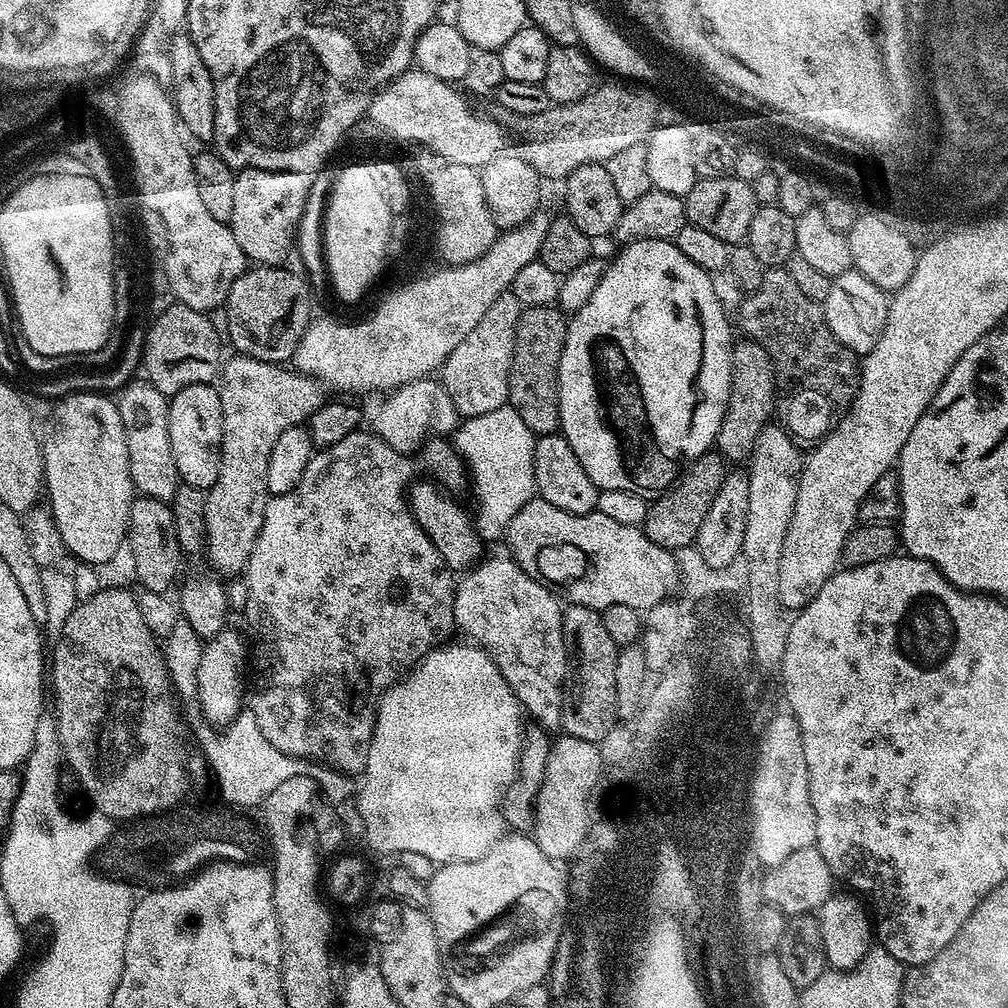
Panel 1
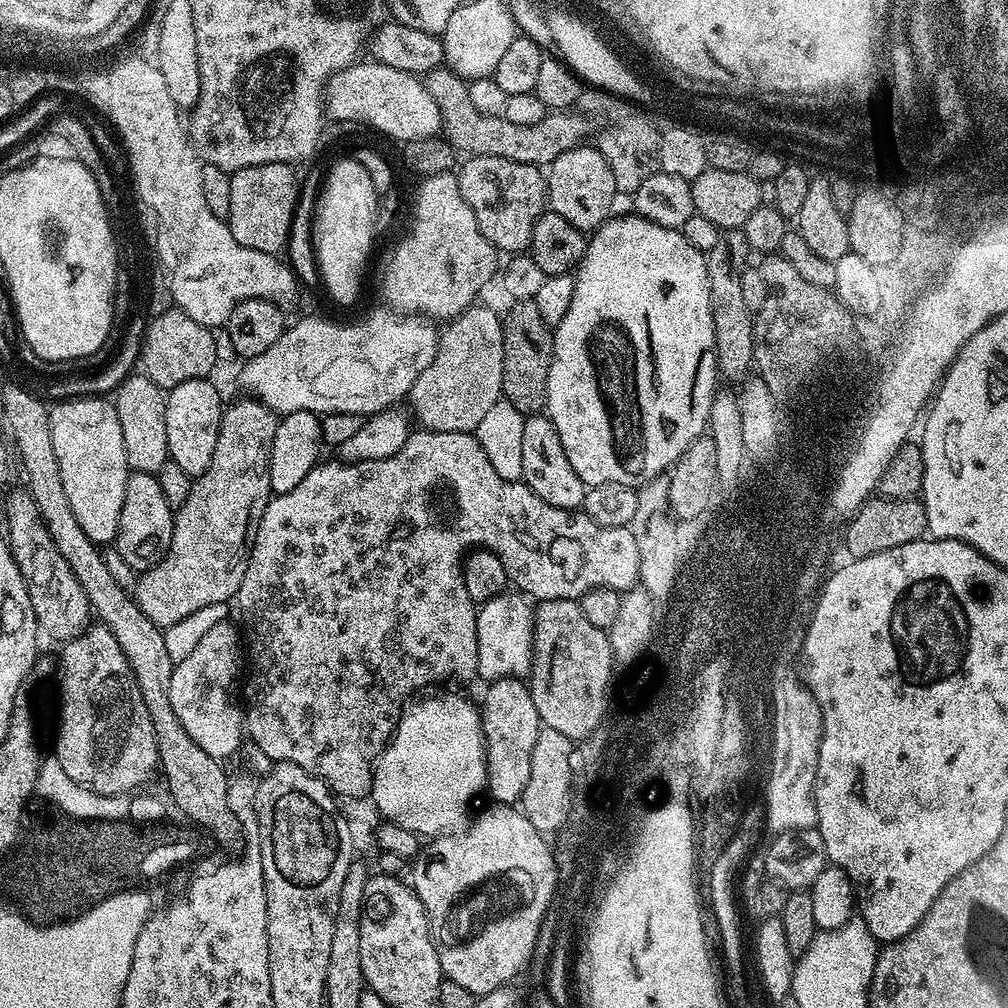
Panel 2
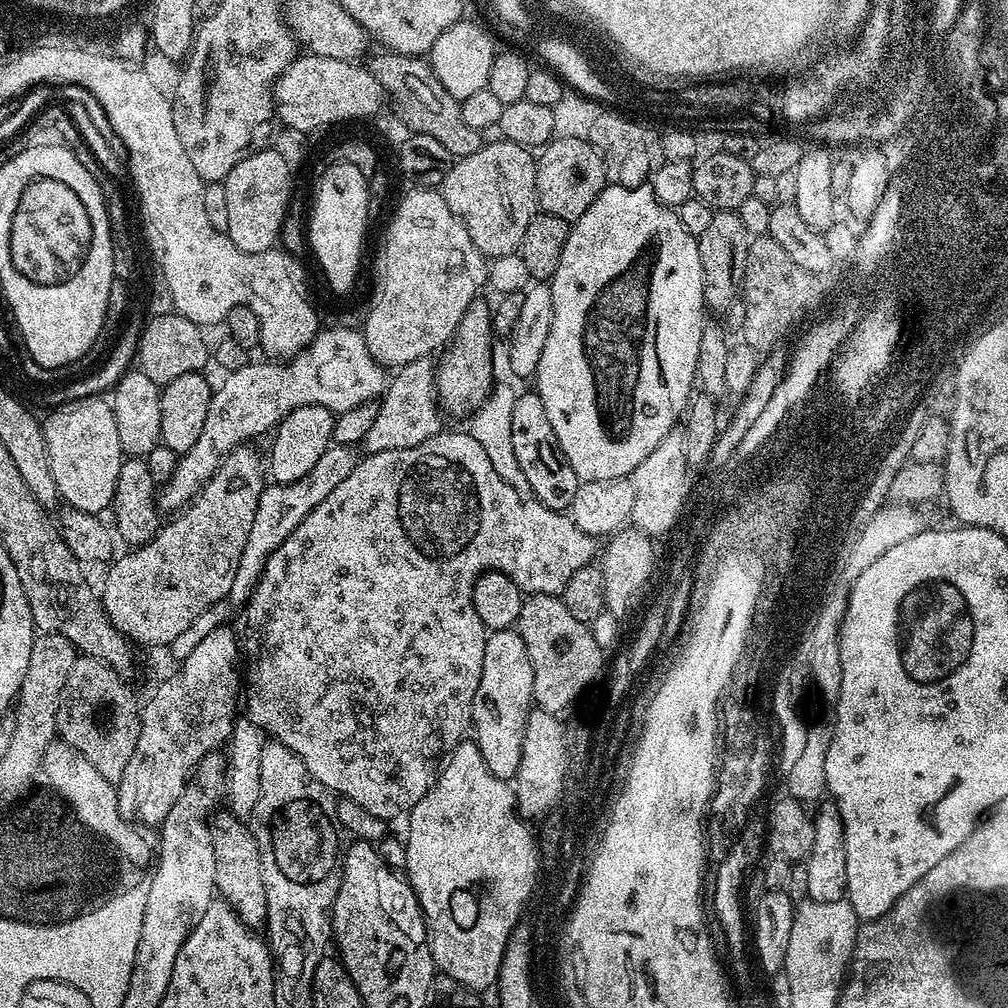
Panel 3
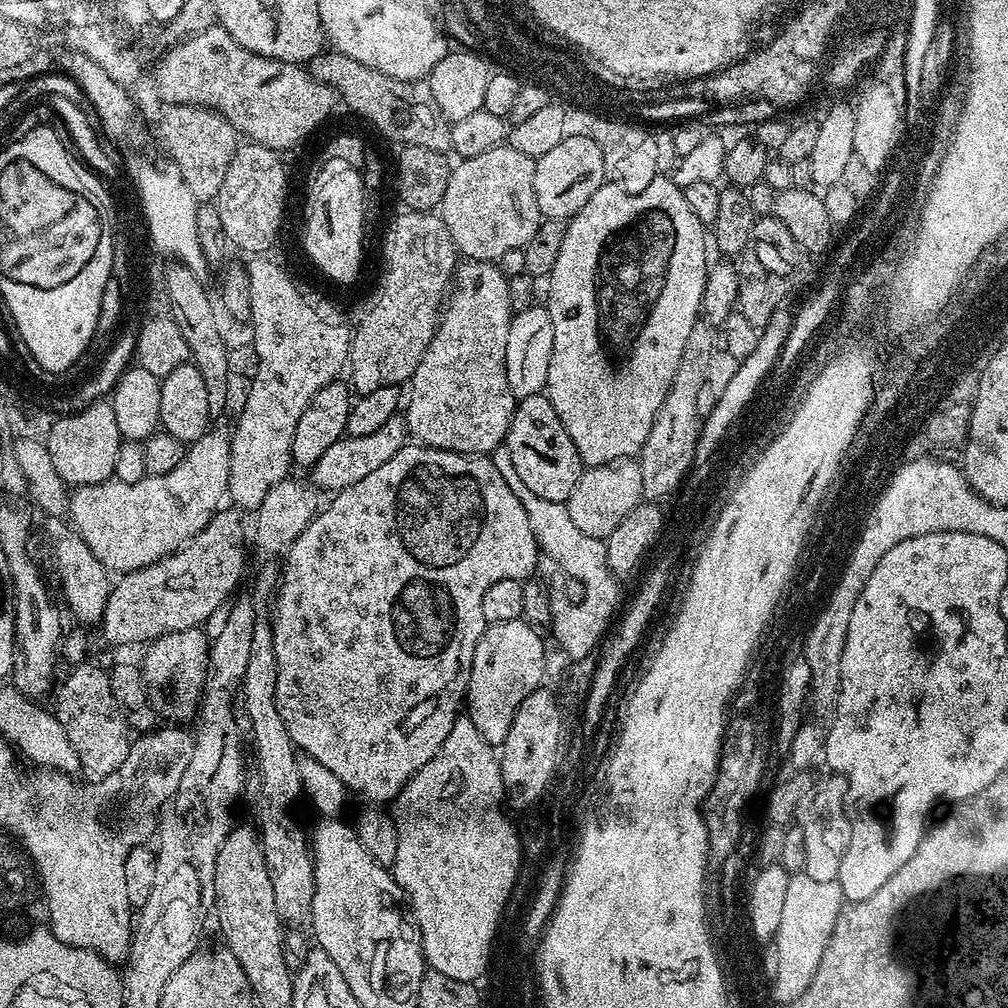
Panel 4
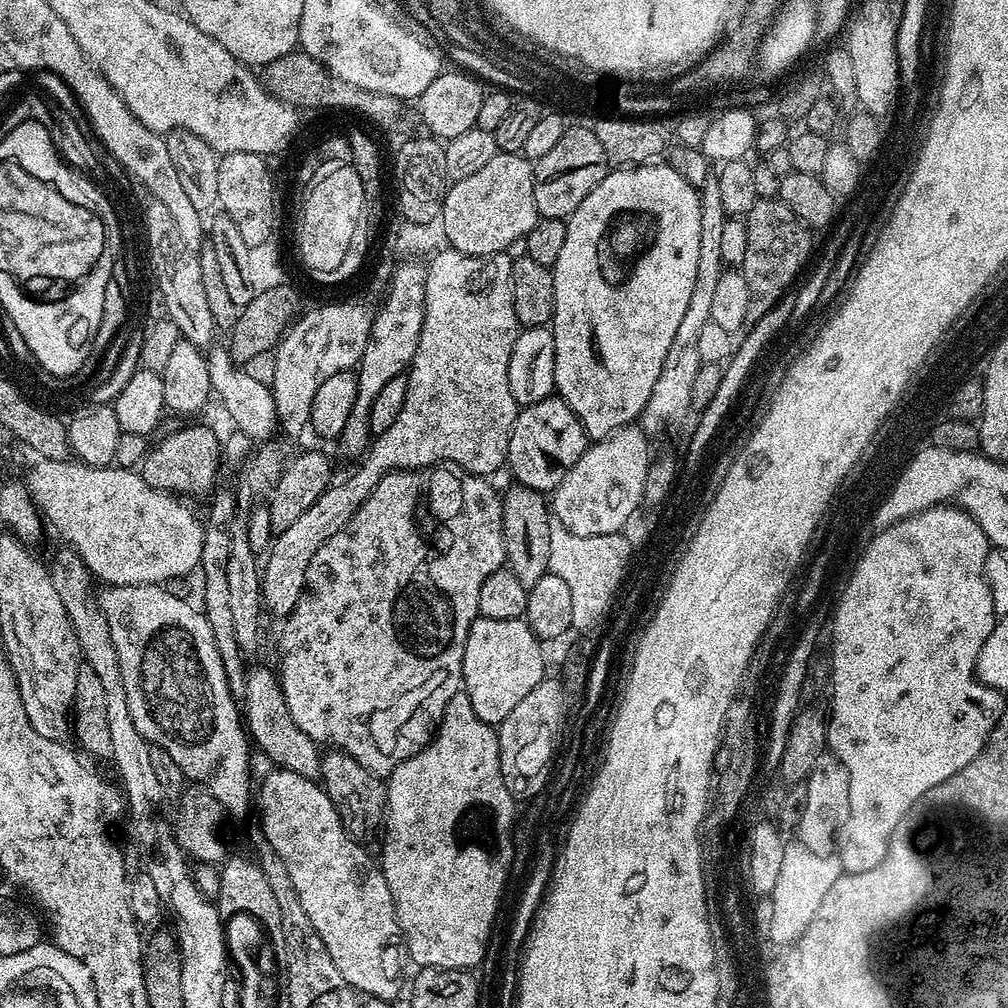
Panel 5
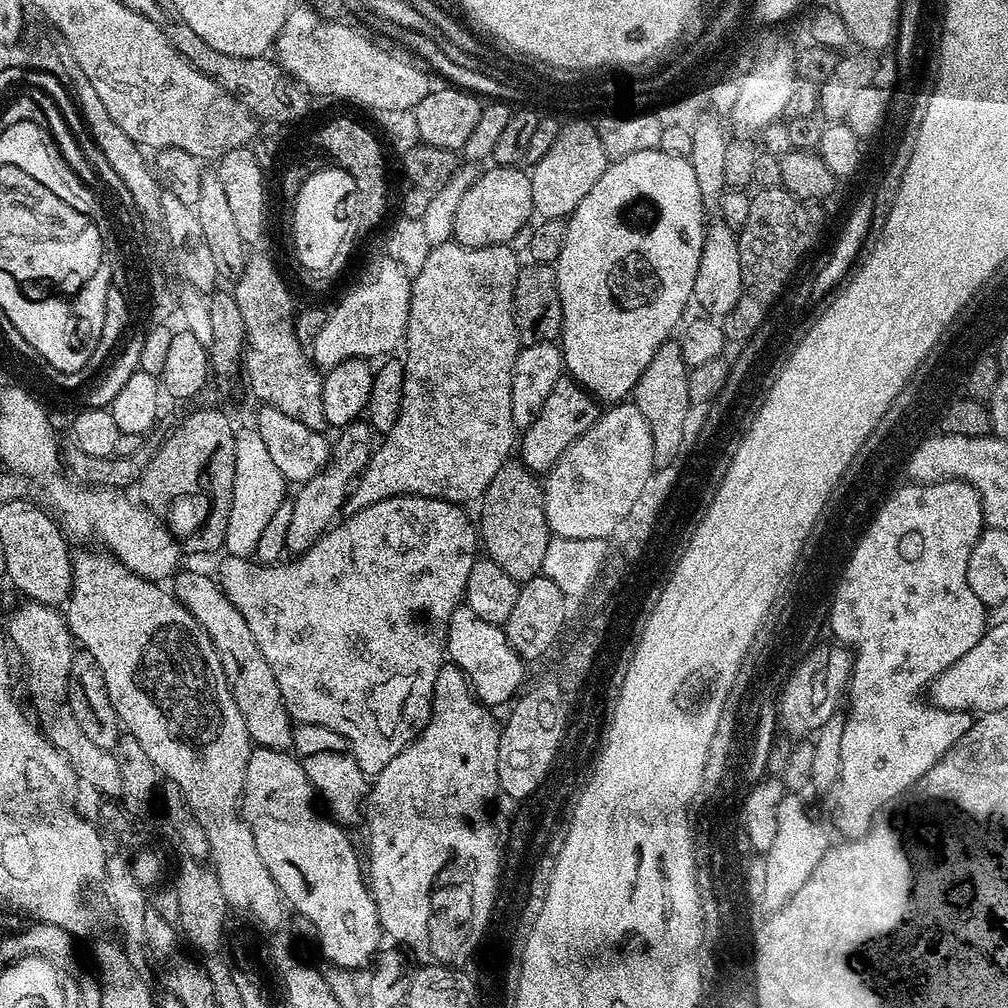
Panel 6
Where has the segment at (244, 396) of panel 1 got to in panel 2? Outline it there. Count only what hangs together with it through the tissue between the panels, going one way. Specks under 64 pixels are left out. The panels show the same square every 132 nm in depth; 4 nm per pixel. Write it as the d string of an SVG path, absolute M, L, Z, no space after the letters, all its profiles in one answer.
M244 398L223 409L214 458L206 474L192 481L190 498L175 509L170 550L153 568L139 573L134 599L146 614L166 629L202 607L228 604L246 574L256 527L274 493L270 486L270 450L274 446L277 413L255 398Z

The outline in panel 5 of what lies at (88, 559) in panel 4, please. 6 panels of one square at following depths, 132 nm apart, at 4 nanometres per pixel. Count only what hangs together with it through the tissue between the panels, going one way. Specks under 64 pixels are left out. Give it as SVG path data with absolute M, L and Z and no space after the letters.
M63 546L50 559L50 571L54 590L58 590L58 598L62 598L62 606L66 606L66 614L74 626L74 634L80 643L80 654L83 663L98 674L102 682L102 690L106 694L106 722L110 722L110 757L116 763L116 776L123 785L126 778L157 778L149 761L149 742L138 734L134 722L130 722L130 710L126 706L126 692L122 690L122 670L118 670L118 654L114 650L114 642L110 638L110 626L106 626L106 618L100 609L97 593L92 592L94 577L91 570L82 562L82 558L71 546Z

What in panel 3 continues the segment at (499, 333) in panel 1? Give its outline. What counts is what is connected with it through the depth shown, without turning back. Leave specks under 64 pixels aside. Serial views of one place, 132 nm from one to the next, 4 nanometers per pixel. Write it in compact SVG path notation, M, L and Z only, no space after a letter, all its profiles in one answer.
M425 358L404 364L395 376L396 381L393 384L391 381L379 397L378 418L374 426L370 426L370 434L366 434L362 445L365 453L406 450L410 446L418 446L418 442L426 442L426 438L434 438L434 434L442 430L442 409L436 395L436 370L433 361Z

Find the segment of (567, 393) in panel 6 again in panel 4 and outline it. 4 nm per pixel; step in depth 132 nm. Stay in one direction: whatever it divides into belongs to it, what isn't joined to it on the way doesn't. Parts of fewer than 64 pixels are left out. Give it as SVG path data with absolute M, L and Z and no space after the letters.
M547 395L525 396L517 403L506 447L514 461L514 470L518 470L522 482L526 482L527 488L534 490L538 498L559 504L570 498L574 486L580 481L580 455L574 450L574 442L570 442L570 434L566 434L566 426L562 426L562 418L558 418Z

